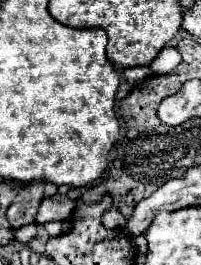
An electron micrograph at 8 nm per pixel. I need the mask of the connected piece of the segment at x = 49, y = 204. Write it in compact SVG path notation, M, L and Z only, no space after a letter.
M53 195L49 199L43 199L43 203L39 205L35 222L43 225L51 221L65 221L71 215L73 207L75 207L75 201L69 199L67 195Z

